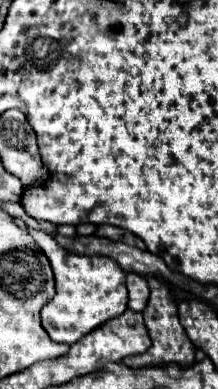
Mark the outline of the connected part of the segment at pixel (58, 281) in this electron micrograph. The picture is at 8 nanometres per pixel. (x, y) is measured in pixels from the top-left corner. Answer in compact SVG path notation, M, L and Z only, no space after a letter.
M17 220L21 228L25 228L37 244L43 248L43 252L49 256L49 262L55 272L55 298L47 302L41 310L41 322L47 334L55 342L75 344L85 334L89 334L93 328L101 326L105 320L119 316L127 310L127 288L125 288L125 272L113 264L107 256L79 256L73 252L67 252L63 246L55 242L53 236L27 228L21 220Z

